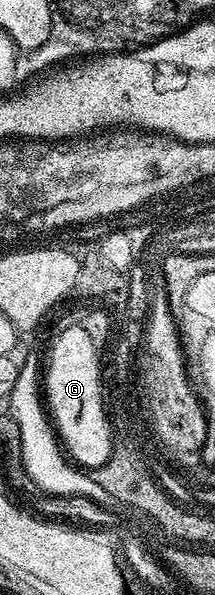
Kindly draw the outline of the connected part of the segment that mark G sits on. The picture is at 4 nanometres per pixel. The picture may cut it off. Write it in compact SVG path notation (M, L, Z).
M80 327L65 329L57 336L51 344L51 361L45 364L45 404L66 455L84 469L100 468L110 458L112 433L107 410L99 403L99 384L95 384L95 352Z

